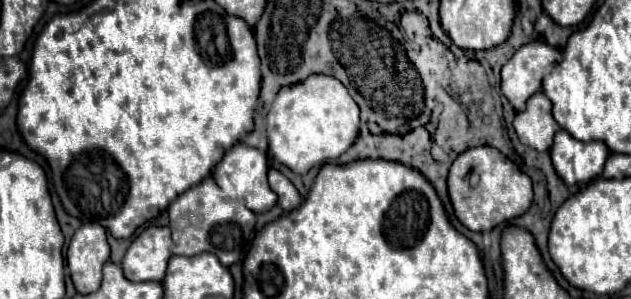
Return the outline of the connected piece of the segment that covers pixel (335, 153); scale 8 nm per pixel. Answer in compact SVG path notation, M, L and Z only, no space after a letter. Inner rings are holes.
M311 74L303 82L281 88L267 114L269 150L295 174L307 174L309 168L339 158L355 142L357 132L359 106L337 78L325 74Z

